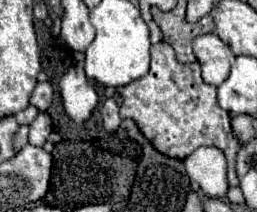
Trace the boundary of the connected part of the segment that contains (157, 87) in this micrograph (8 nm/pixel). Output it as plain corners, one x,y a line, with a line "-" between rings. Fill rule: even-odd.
160,41
152,45
152,65
144,79
130,83
122,89
120,117
134,119
142,135
158,149
162,155
184,159
200,145
220,147
228,157
228,183
238,185
236,175
236,153
240,143
230,127
230,113
218,105
216,87
206,85
200,77
200,63
180,63
174,49

